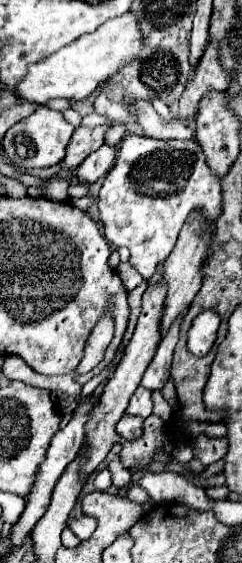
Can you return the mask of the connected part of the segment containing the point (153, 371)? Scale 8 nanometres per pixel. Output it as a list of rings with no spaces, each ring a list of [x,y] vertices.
[[[186,311],[176,317],[176,321],[170,325],[168,333],[166,333],[164,339],[160,341],[156,355],[154,355],[154,359],[150,361],[150,365],[148,365],[148,369],[146,369],[146,373],[144,373],[144,377],[142,377],[142,387],[152,389],[152,391],[164,387],[164,383],[166,383],[166,379],[168,379],[168,375],[170,375],[172,355],[174,355],[174,347],[176,347],[176,343],[178,343],[178,331],[180,331],[180,323],[182,323],[184,315],[186,315]]]

